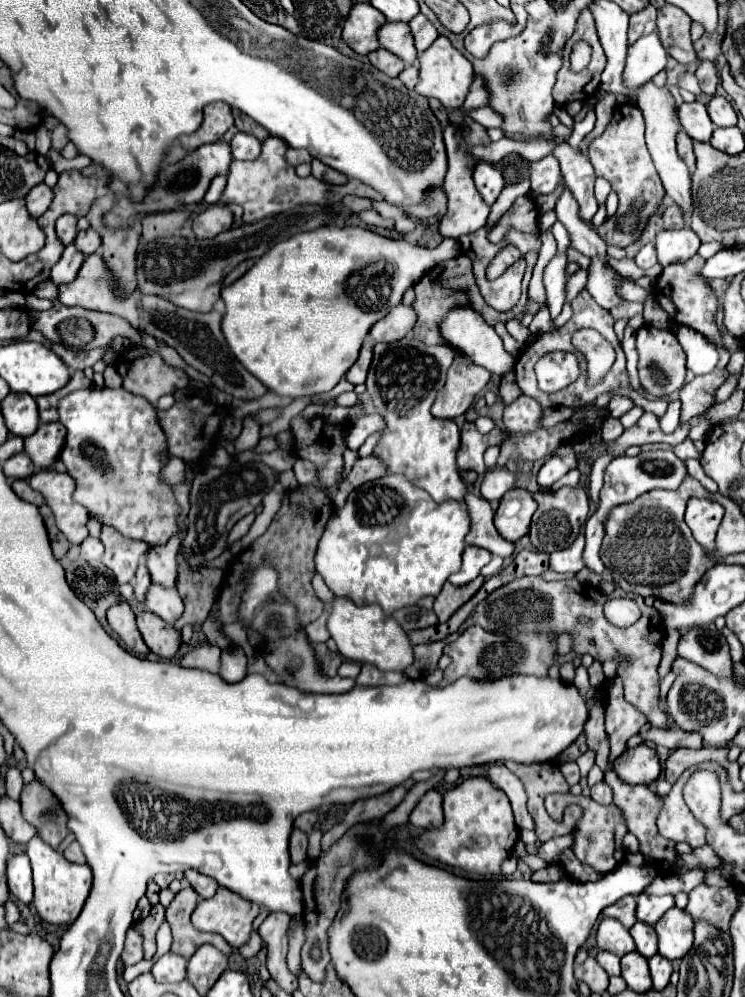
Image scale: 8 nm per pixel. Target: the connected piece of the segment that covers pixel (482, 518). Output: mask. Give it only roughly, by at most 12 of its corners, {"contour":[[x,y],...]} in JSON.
{"contour":[[471,492],[465,504],[471,532],[465,542],[493,556],[511,556],[515,546],[493,526],[491,504]]}

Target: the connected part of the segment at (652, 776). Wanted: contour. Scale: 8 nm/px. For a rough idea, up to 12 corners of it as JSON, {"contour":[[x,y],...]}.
{"contour":[[639,744],[615,760],[627,784],[651,784],[661,774],[655,748]]}

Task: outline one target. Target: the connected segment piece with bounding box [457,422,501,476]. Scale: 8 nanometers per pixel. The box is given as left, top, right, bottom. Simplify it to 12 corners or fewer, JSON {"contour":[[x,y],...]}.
{"contour":[[473,422],[461,430],[459,468],[487,472],[483,452],[501,444],[501,430],[479,434]]}

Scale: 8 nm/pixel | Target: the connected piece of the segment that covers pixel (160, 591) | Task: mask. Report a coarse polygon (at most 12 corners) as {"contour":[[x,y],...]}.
{"contour":[[151,584],[145,606],[167,624],[183,614],[175,588]]}

